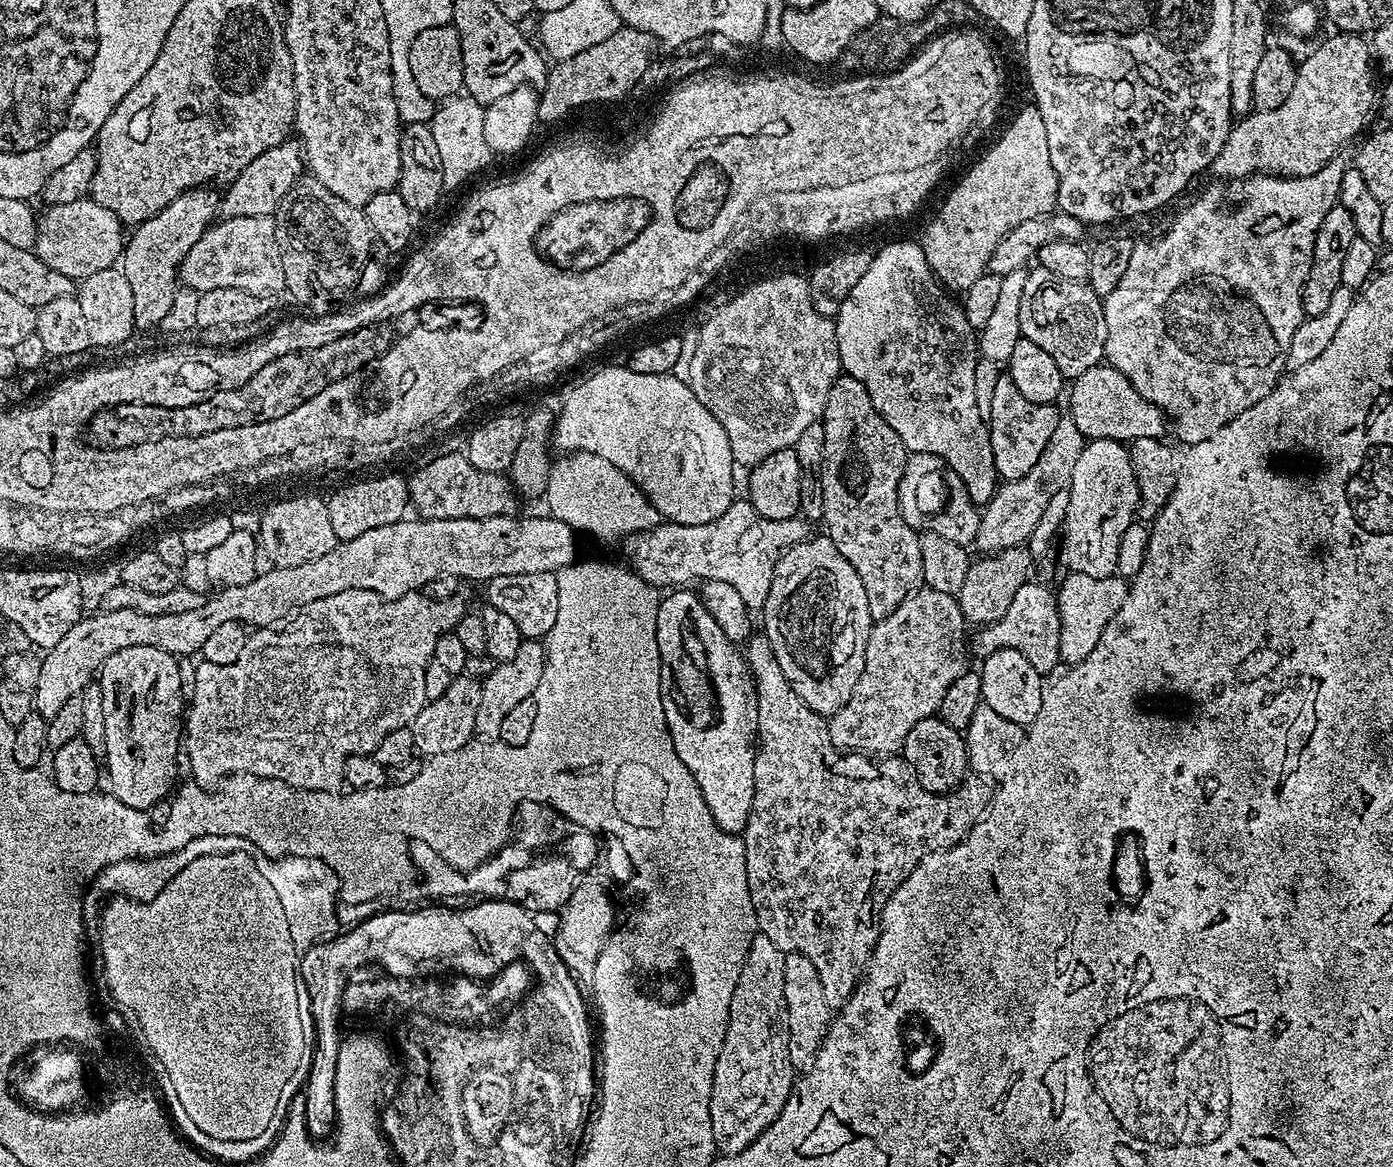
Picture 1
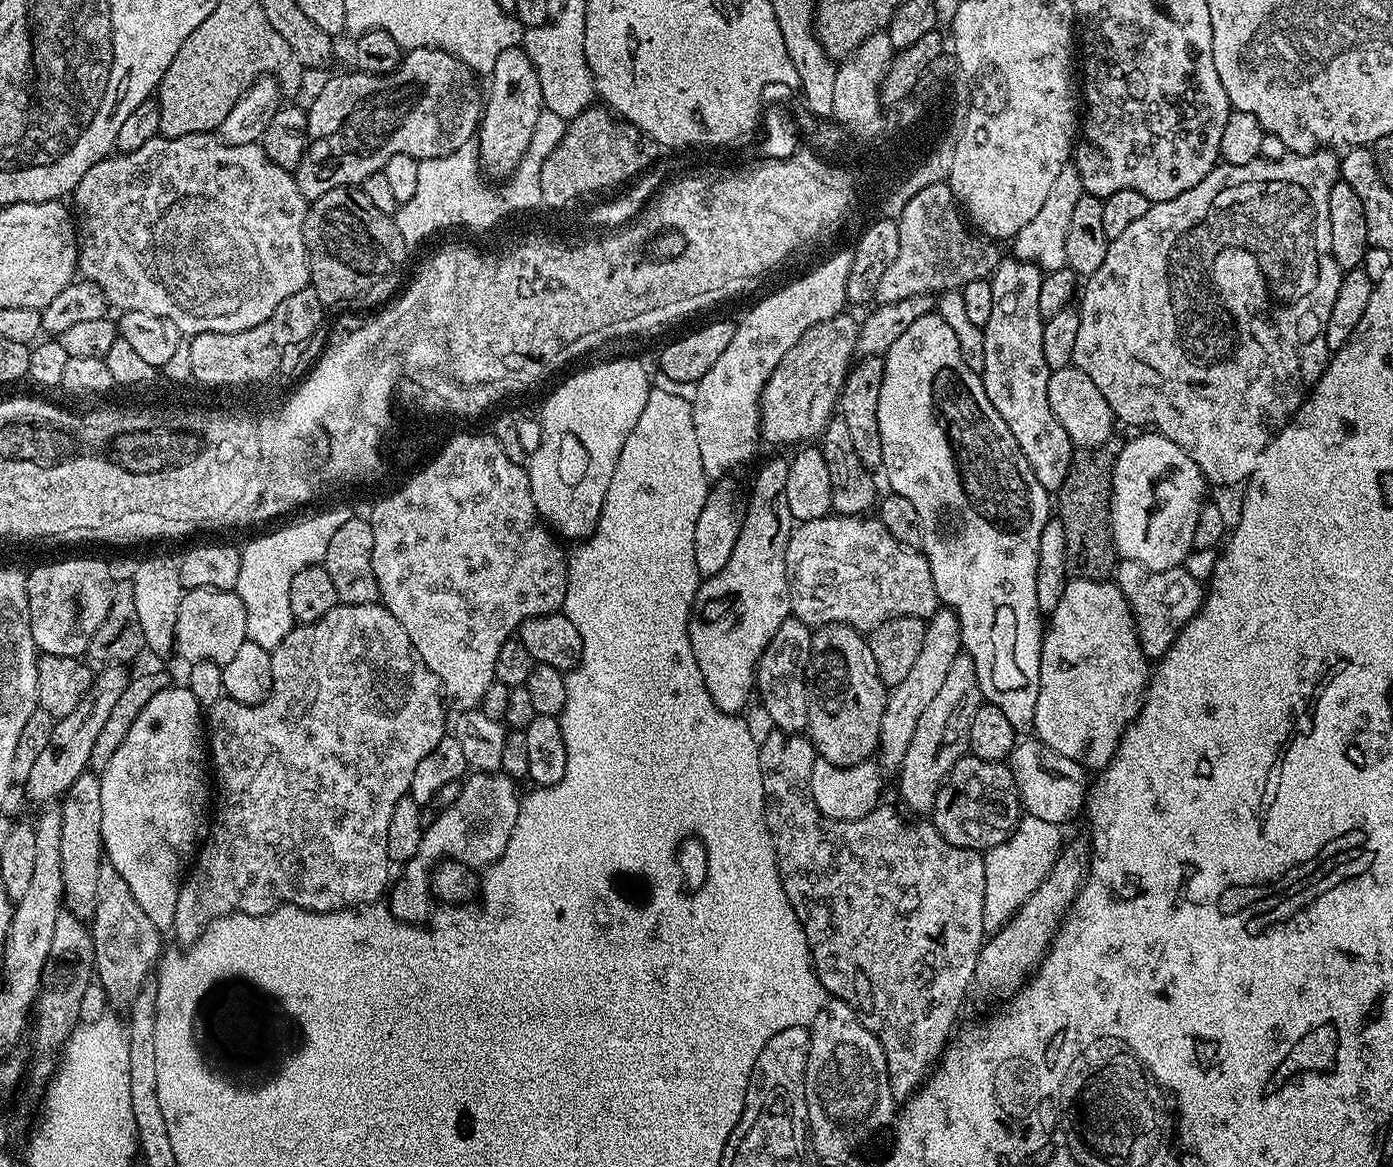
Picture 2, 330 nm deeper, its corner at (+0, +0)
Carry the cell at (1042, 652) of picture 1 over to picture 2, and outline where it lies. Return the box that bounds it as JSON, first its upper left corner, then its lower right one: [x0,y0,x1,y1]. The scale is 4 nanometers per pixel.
[1032,579,1150,770]

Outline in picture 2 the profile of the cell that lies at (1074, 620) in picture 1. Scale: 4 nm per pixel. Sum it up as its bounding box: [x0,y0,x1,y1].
[1114,560,1202,658]

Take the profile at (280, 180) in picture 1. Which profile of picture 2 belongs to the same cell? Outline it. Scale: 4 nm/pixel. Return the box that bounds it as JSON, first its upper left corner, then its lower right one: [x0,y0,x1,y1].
[294,48,482,200]

